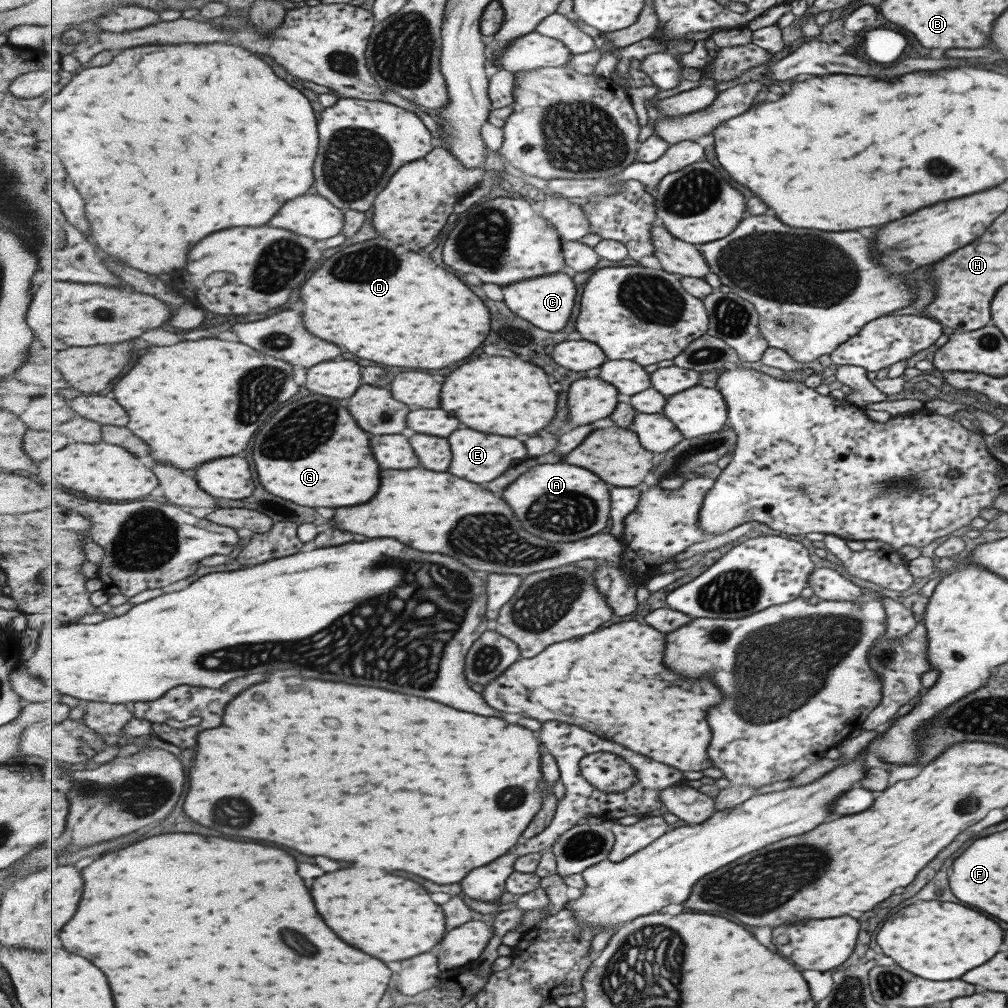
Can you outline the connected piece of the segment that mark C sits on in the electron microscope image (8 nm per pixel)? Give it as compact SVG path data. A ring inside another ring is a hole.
M557 272L557 274L547 274L547 276L541 276L535 278L535 280L529 280L529 282L519 282L517 286L505 286L503 292L505 292L507 306L515 314L519 314L521 318L529 320L531 324L535 324L543 330L561 332L571 320L579 288L571 280L571 276L567 276L563 272Z

